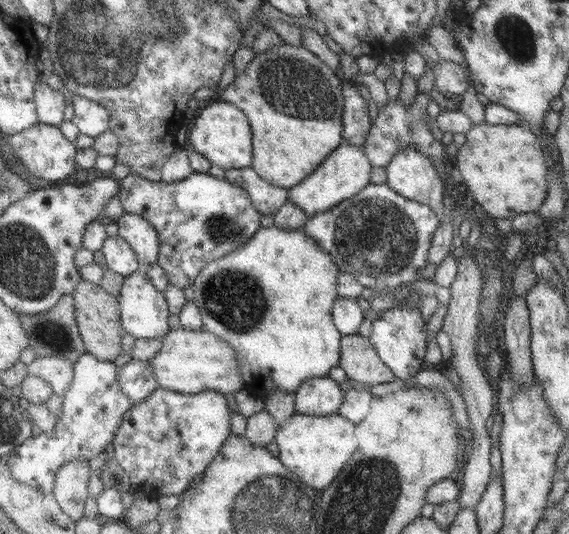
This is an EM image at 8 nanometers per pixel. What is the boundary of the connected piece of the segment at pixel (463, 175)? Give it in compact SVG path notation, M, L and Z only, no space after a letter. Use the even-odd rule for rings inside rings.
M481 122L471 125L465 136L465 142L459 146L453 159L453 169L459 185L472 202L477 202L476 206L492 219L534 212L541 206L547 196L545 176L548 166L535 134L522 124Z

